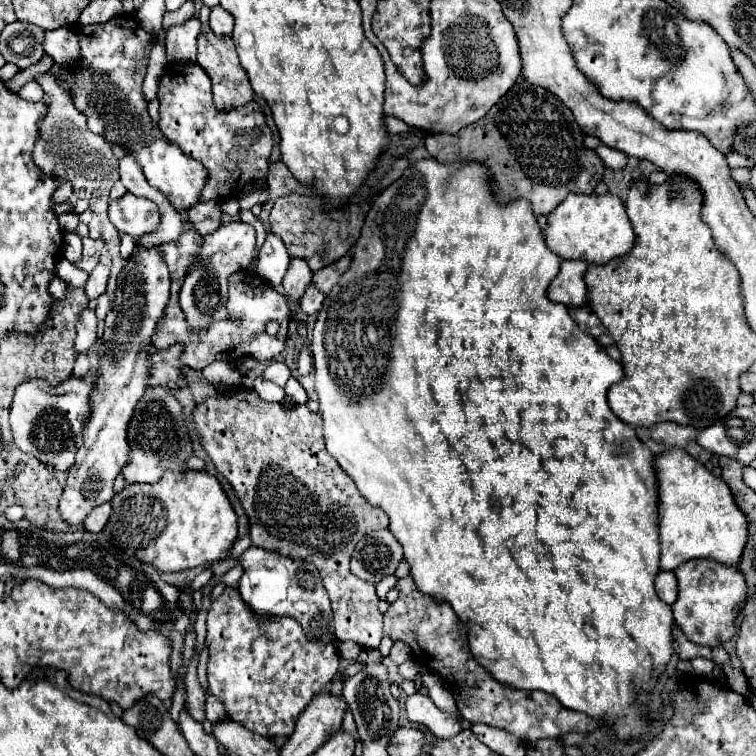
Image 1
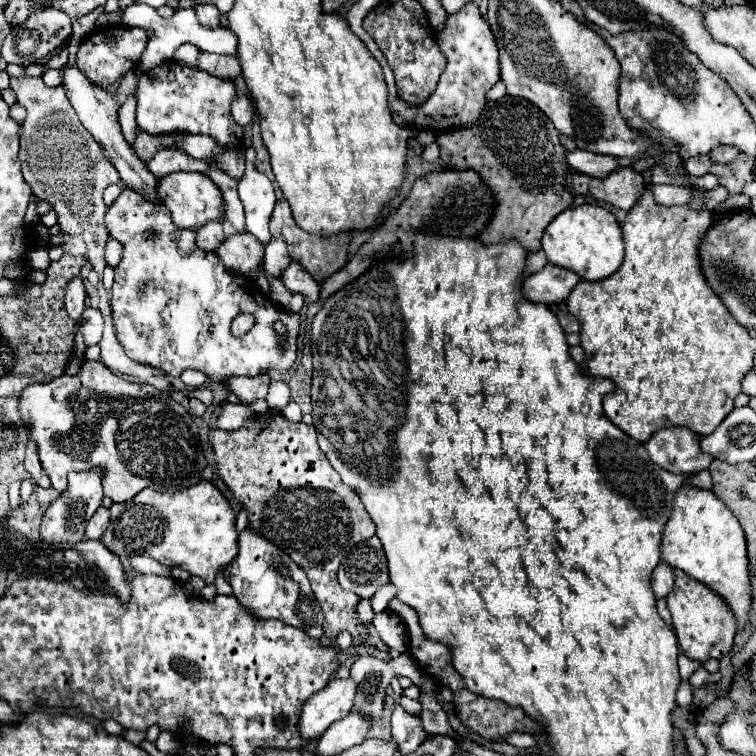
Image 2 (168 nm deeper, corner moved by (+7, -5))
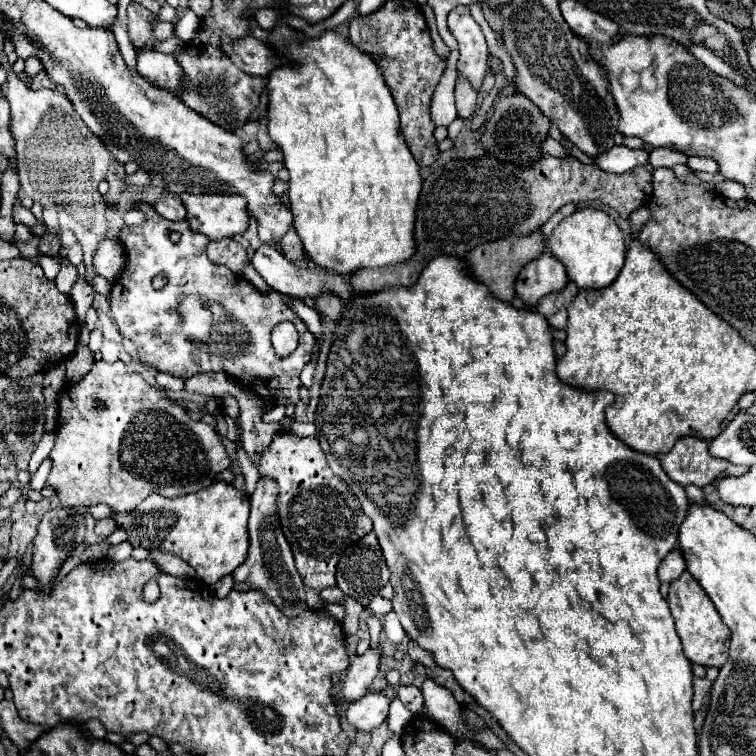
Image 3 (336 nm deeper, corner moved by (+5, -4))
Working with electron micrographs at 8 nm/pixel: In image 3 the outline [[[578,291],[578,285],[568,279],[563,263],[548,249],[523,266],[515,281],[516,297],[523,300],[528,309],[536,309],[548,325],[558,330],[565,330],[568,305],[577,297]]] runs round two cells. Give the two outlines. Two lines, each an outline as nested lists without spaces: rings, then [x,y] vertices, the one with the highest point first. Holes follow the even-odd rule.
[[[546,249],[522,267],[515,281],[516,297],[523,300],[528,309],[535,309],[541,298],[559,291],[568,281],[563,263]]]
[[[568,281],[565,287],[559,291],[549,293],[541,298],[535,309],[541,313],[541,316],[545,317],[548,325],[558,330],[565,330],[568,305],[577,297],[578,291],[580,291],[578,285],[574,281]]]

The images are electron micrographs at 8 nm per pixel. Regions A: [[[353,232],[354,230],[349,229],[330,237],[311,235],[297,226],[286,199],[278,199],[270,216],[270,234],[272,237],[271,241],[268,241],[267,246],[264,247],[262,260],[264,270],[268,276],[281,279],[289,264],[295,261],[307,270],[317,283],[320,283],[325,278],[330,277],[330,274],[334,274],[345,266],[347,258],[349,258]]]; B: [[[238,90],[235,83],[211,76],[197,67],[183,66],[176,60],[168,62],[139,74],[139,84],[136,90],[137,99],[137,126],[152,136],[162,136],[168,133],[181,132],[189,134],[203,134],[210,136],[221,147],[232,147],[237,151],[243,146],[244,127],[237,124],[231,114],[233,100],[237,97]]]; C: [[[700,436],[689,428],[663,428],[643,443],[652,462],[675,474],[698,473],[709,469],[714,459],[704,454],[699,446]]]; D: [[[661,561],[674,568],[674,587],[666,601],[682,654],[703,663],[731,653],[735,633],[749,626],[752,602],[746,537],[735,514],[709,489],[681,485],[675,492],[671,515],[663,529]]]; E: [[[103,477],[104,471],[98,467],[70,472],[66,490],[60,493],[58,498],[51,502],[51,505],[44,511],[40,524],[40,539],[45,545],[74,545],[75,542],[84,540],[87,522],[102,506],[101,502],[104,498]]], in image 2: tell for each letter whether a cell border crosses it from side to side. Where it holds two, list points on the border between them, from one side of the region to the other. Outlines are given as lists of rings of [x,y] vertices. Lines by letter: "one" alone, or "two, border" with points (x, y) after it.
A: two, border (272, 237), (276, 234), (282, 237), (292, 260)
B: one
C: one
D: two, border (674, 569), (684, 570), (718, 593), (726, 601), (738, 628)
E: one

